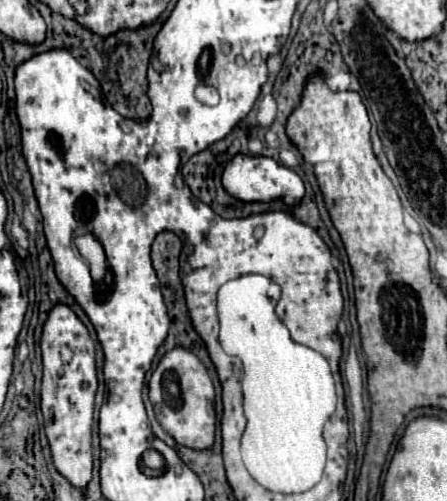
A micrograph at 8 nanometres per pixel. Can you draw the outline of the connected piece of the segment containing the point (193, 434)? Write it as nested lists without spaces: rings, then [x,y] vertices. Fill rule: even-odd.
[[[184,347],[168,351],[154,369],[150,383],[150,401],[162,429],[176,439],[178,445],[190,449],[210,449],[214,445],[216,413],[214,413],[214,385],[202,361]]]

